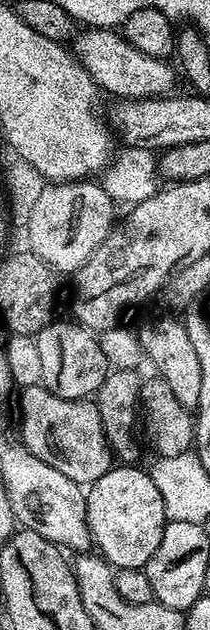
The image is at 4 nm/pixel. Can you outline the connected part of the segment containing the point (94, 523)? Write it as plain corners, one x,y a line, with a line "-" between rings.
114,465
99,481
88,484
85,491
85,516
92,542
105,562
114,568
144,568
151,553
159,549
167,522
163,497
155,489
152,474
133,466
137,465

